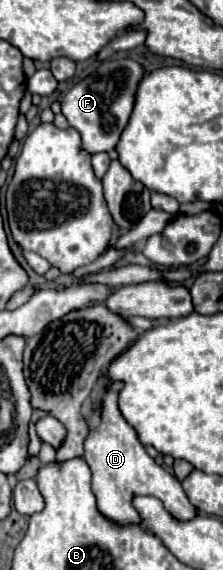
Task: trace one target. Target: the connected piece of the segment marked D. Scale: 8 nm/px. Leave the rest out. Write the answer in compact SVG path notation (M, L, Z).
M110 381L102 393L100 399L100 423L88 431L88 437L84 441L84 461L92 469L92 491L98 499L98 509L104 513L108 519L128 525L128 523L138 523L140 525L140 515L132 507L132 497L134 495L152 495L158 497L164 507L180 521L188 521L196 515L194 505L188 501L180 481L162 469L144 449L140 443L136 431L126 423L118 409L118 393L122 389L122 381Z

